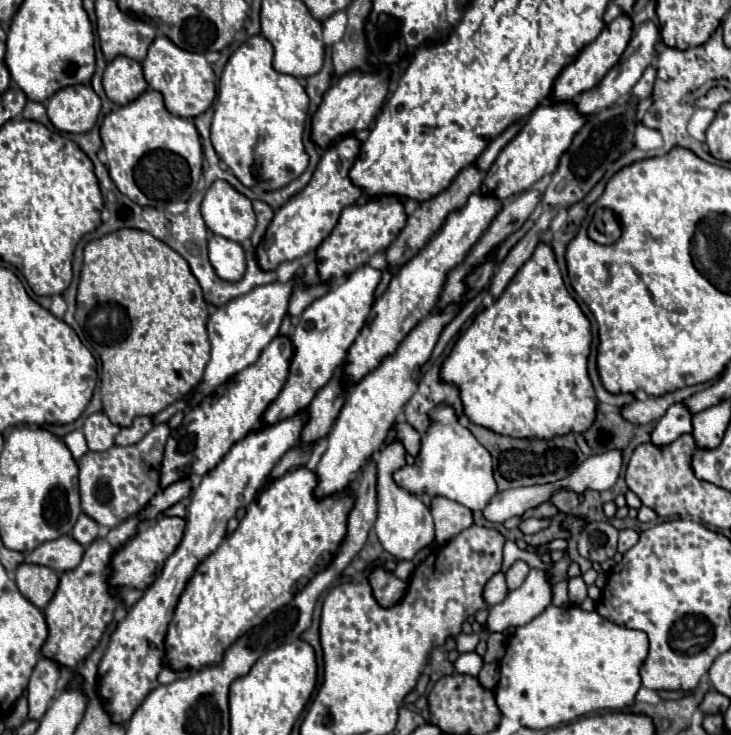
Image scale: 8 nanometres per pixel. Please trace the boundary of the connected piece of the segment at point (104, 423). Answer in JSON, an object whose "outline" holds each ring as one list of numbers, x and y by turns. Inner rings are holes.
{"outline":[[98,411,92,413,86,421,84,421,84,437,88,441,88,449,90,451,106,451,114,445,114,437,118,435,120,427,110,423,110,419]]}

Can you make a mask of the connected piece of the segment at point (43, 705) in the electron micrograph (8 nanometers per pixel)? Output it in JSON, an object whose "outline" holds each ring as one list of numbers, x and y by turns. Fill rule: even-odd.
{"outline":[[40,657,28,683,28,719,40,719,60,685,60,665]]}

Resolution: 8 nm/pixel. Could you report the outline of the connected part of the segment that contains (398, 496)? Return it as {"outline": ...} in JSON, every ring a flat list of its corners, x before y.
{"outline":[[394,439,392,443,384,445,376,455,376,469,378,469,378,517,374,523,374,529,378,533,378,539,382,547,392,553,396,559,412,559,422,547,426,547,434,539,434,523,430,509,422,503,422,499,406,489,402,489,394,481,394,471,402,469,406,465,406,449,400,439]]}

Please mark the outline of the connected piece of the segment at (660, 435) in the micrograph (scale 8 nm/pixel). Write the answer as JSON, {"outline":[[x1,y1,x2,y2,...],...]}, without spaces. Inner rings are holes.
{"outline":[[674,403,668,407,664,417,656,423,656,429,652,431,652,443,654,445,666,445,678,439,684,433,692,433,692,413,684,403]]}

